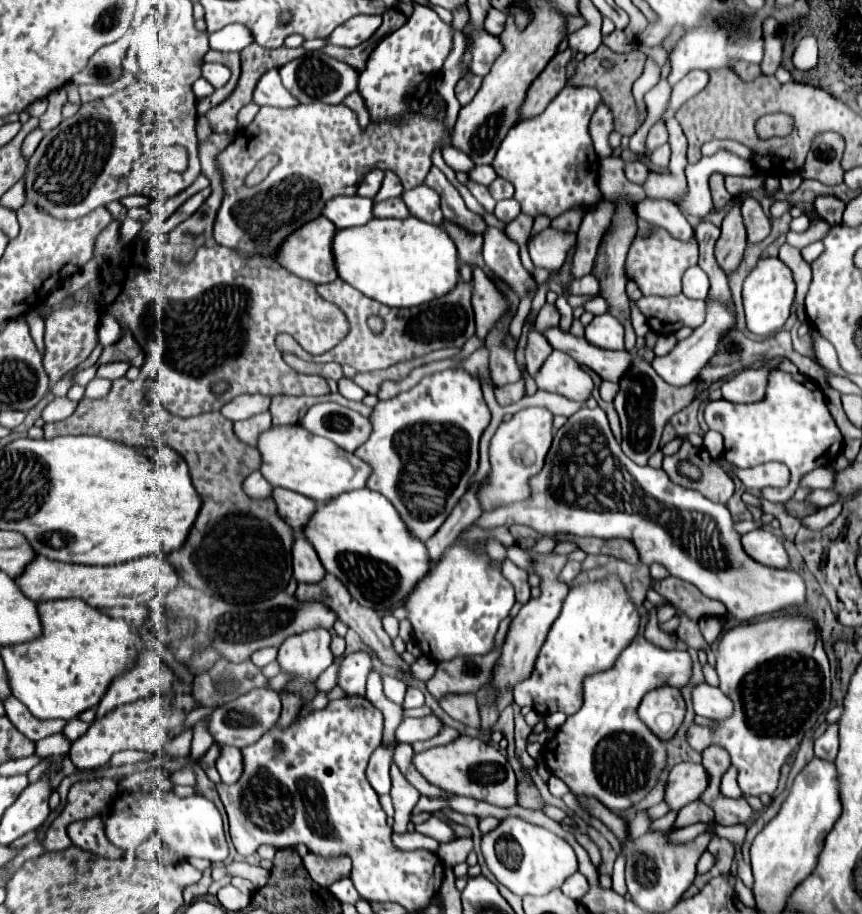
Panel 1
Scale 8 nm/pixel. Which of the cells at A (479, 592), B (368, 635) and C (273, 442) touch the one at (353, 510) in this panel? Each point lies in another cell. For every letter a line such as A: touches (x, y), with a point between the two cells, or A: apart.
A: touches (417, 582)
B: touches (351, 595)
C: touches (340, 495)

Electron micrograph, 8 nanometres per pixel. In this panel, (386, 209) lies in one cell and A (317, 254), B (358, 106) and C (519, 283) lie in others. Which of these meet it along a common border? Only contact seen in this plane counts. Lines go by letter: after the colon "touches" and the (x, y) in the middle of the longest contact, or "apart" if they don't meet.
A: apart
B: apart
C: apart

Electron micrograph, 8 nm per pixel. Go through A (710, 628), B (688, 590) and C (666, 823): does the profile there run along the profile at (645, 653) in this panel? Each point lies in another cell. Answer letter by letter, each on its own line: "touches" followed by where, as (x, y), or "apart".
A: apart
B: apart
C: apart

